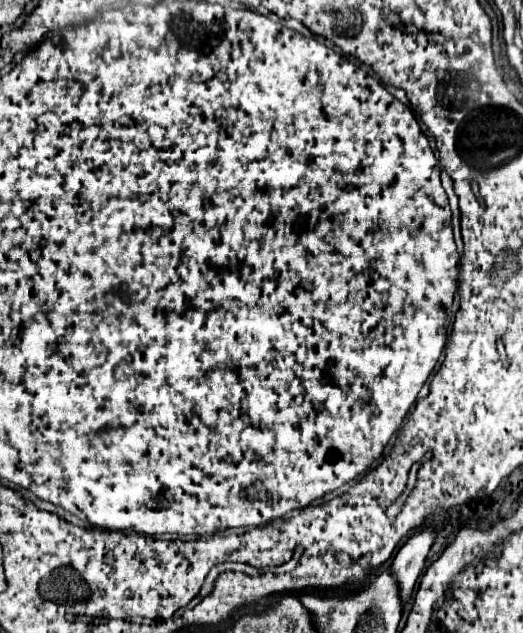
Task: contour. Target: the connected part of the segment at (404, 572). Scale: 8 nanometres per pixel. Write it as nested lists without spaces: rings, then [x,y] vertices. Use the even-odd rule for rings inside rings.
[[[424,527],[416,535],[412,535],[394,557],[392,567],[394,567],[394,575],[398,577],[398,585],[402,589],[402,603],[408,601],[414,583],[426,565],[426,557],[428,551],[432,549],[434,539],[436,539],[436,529]]]

